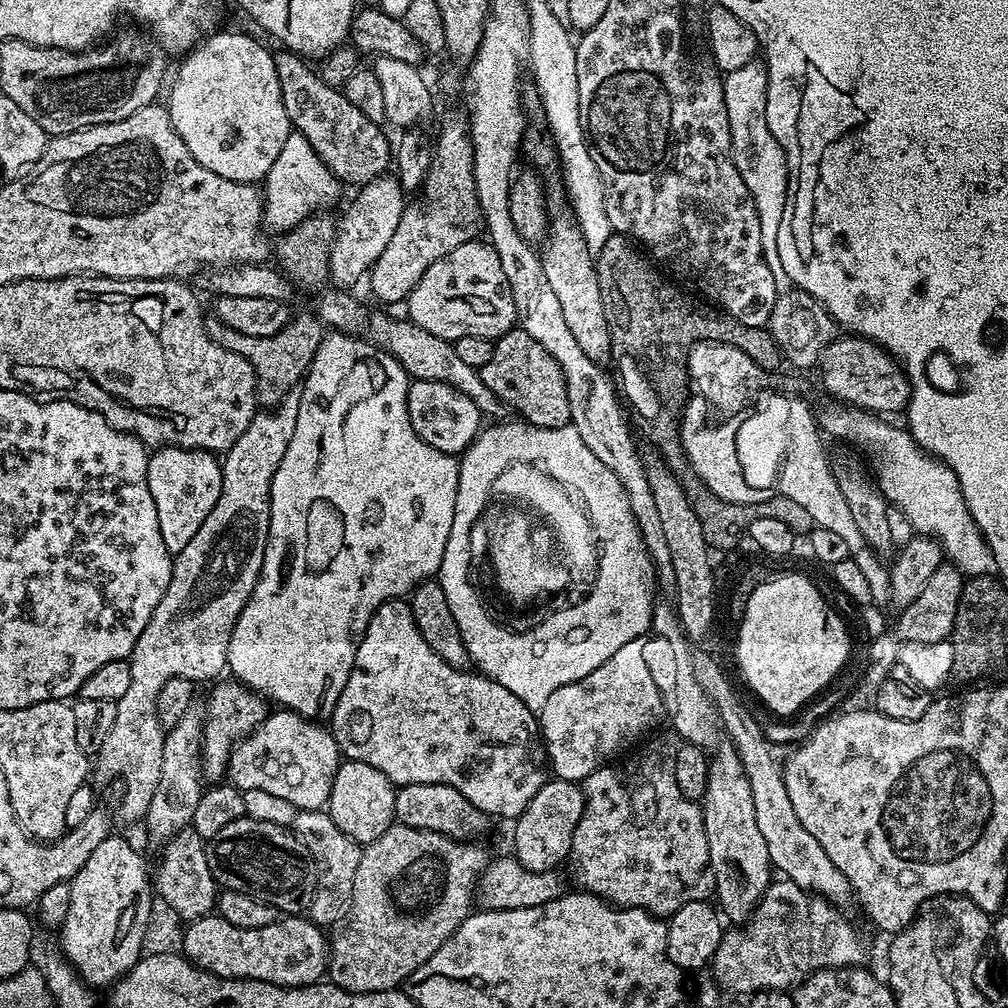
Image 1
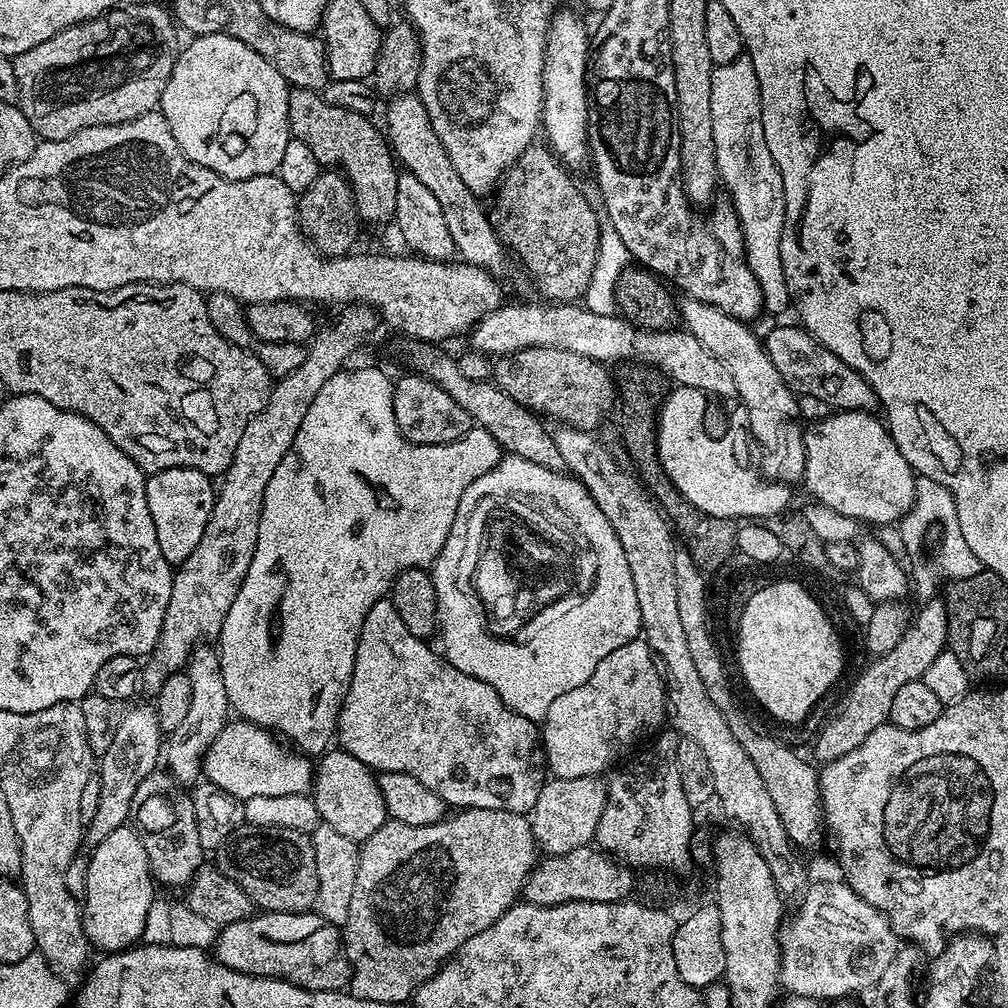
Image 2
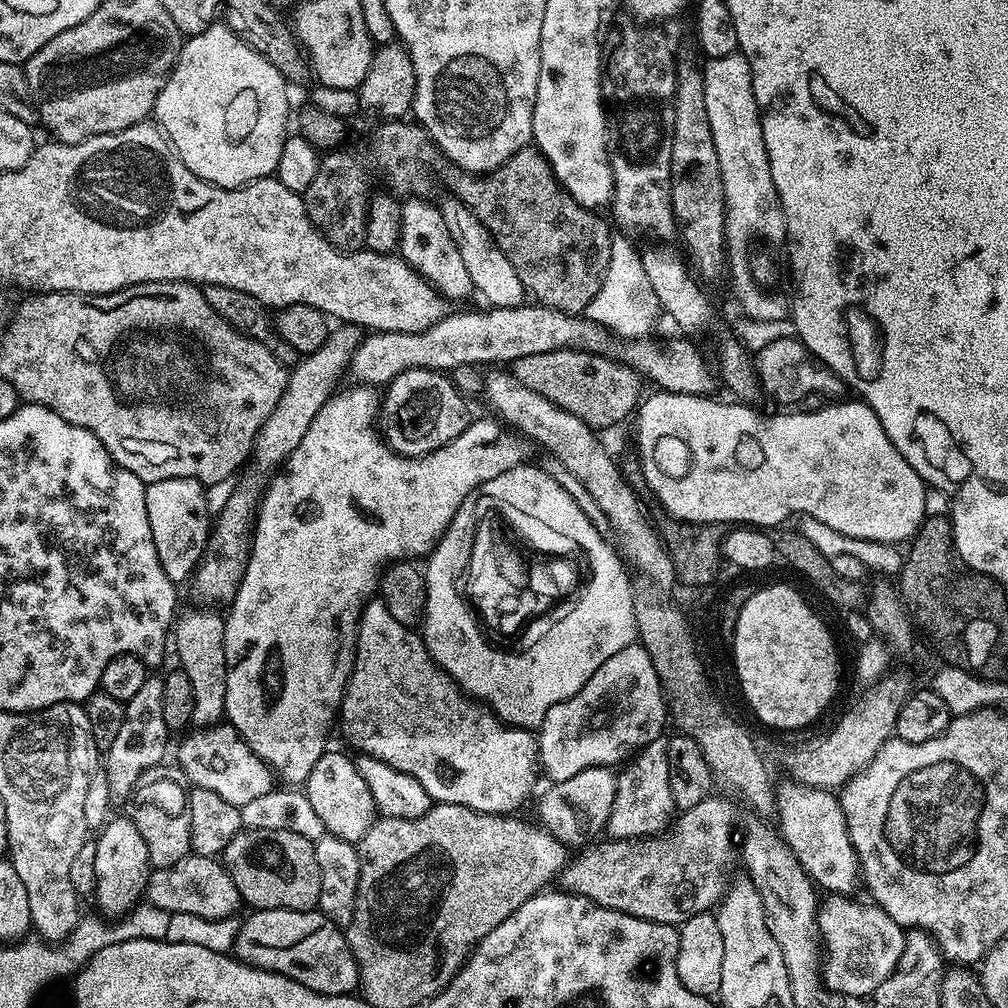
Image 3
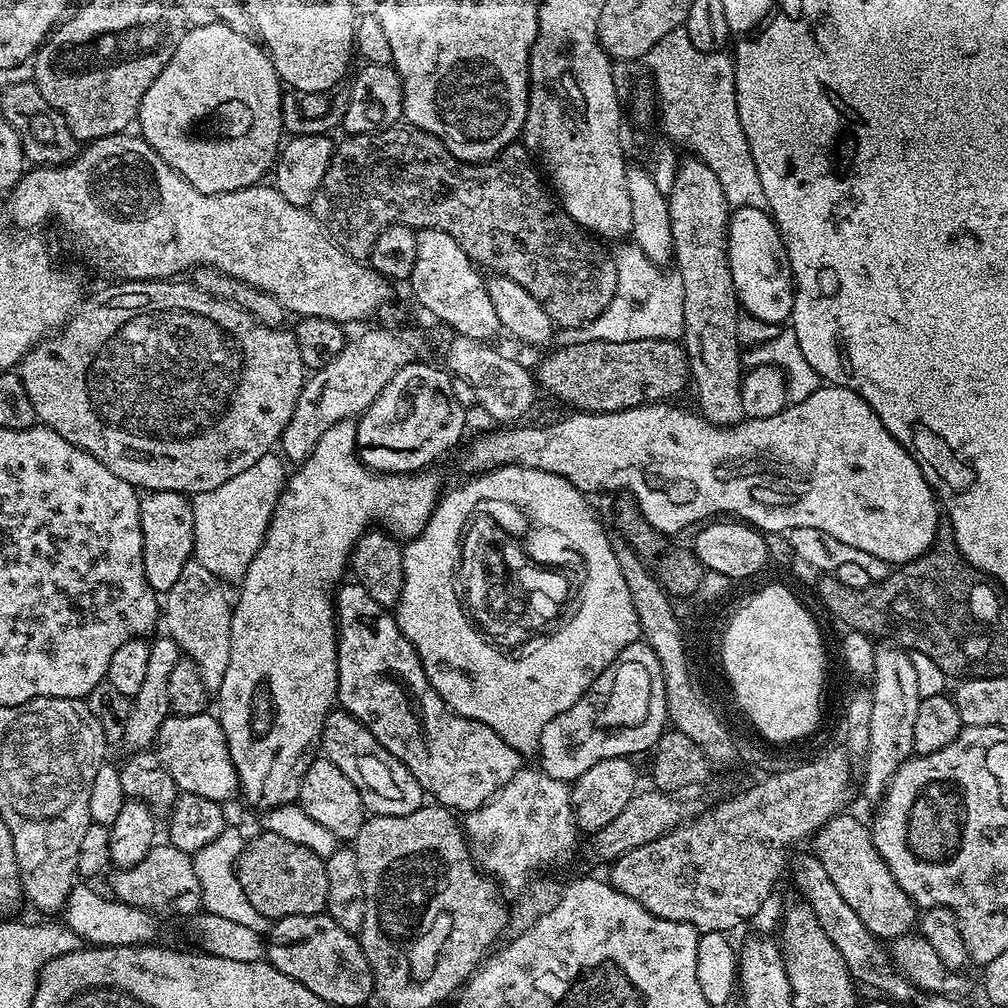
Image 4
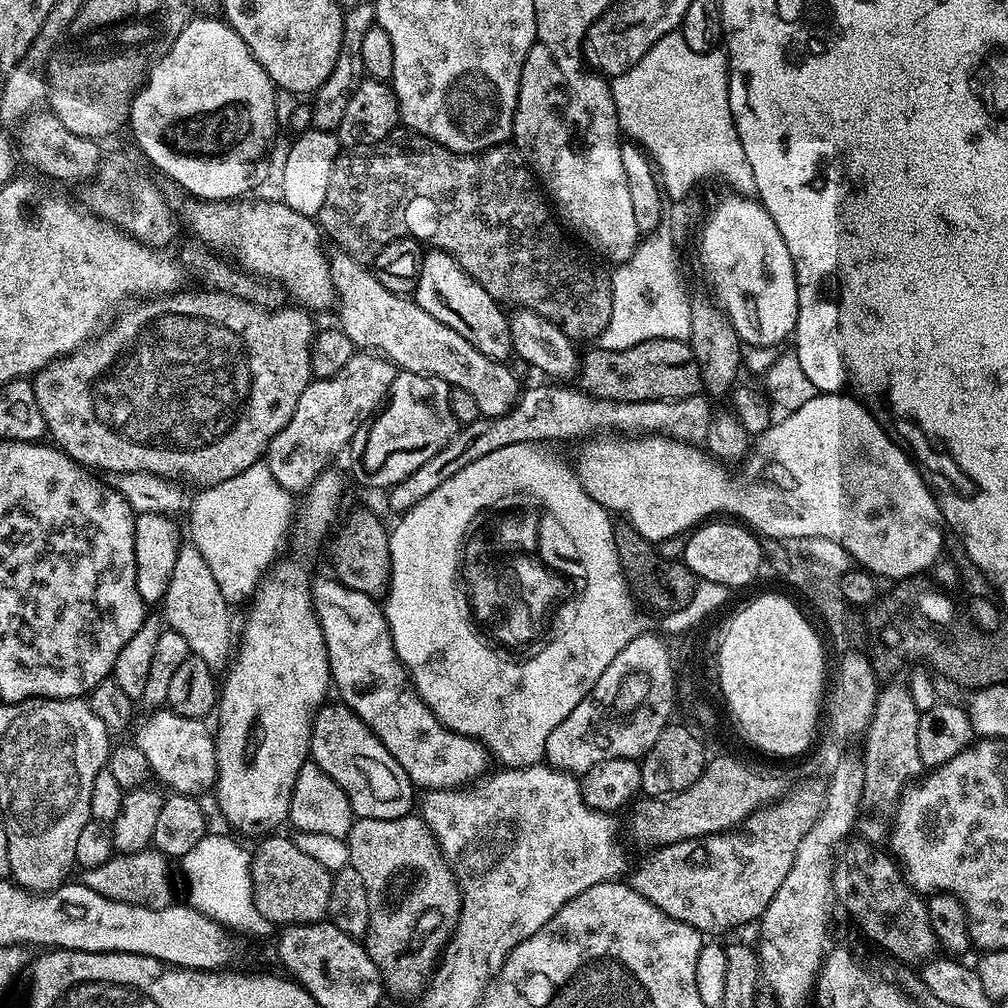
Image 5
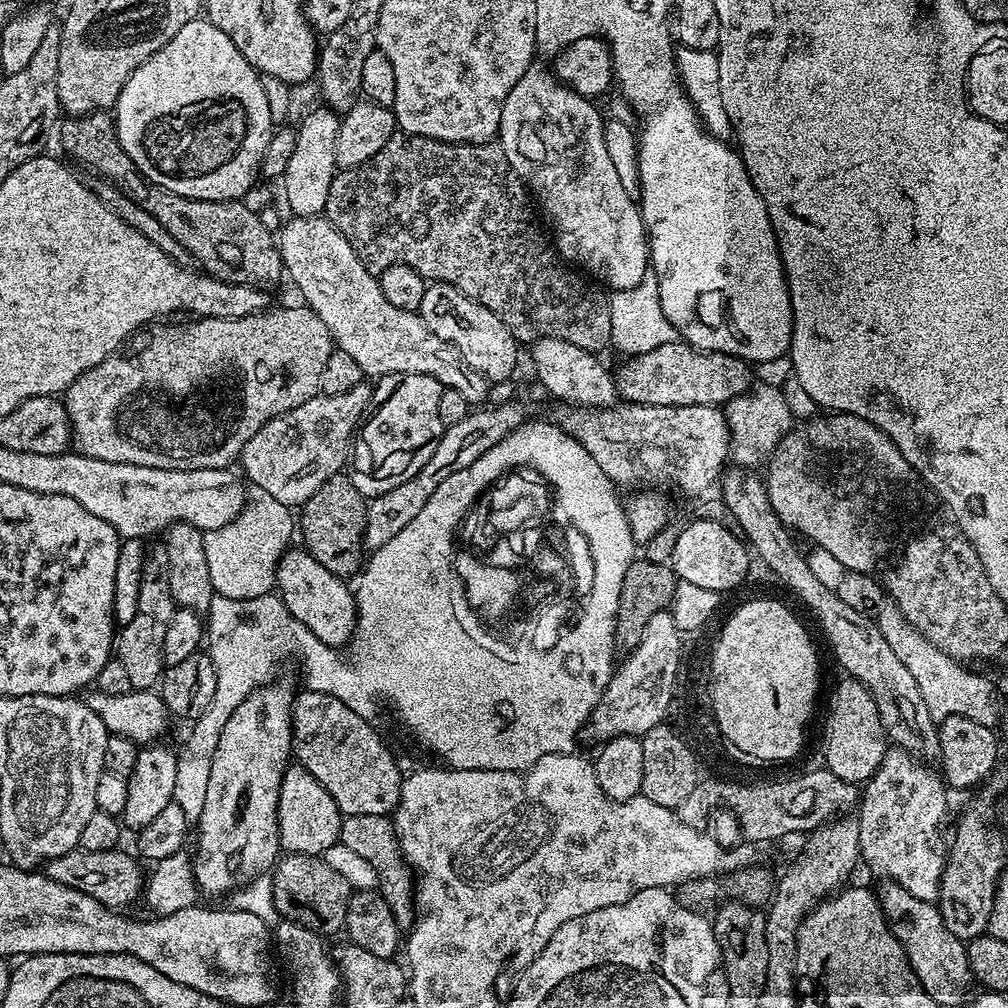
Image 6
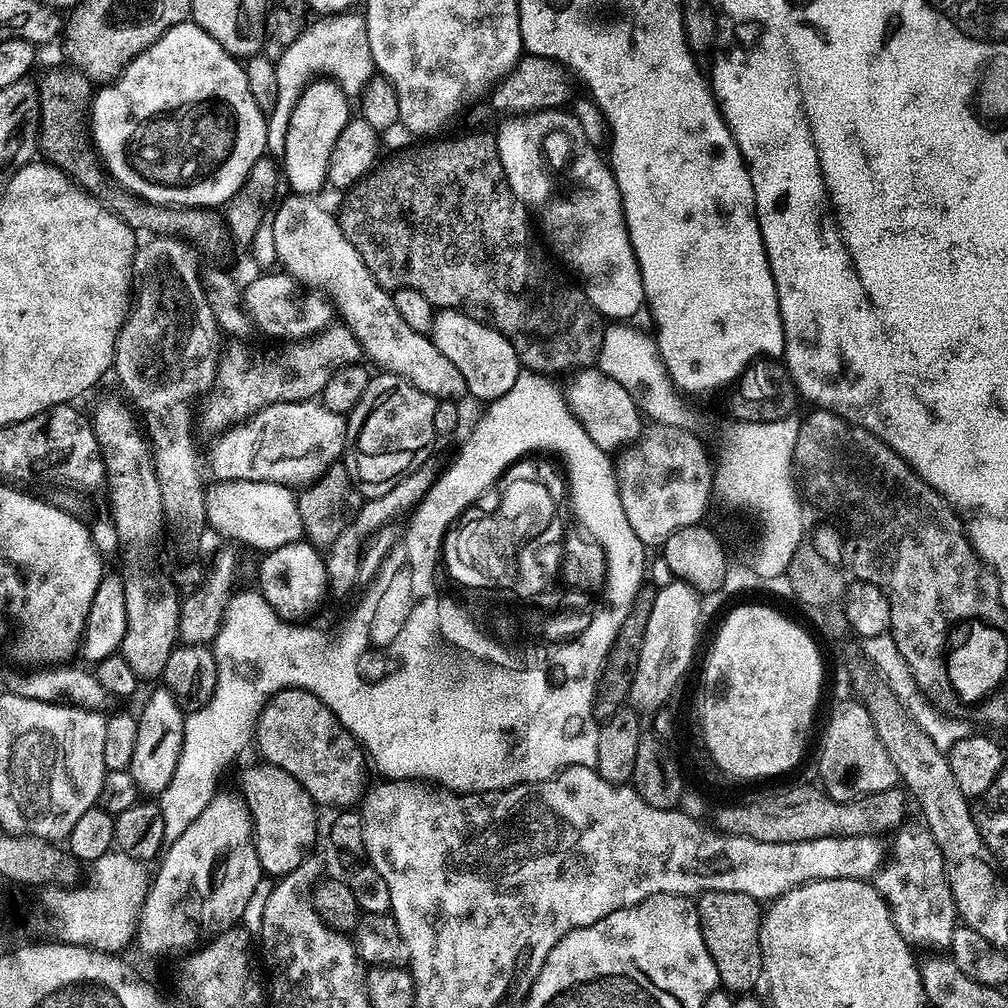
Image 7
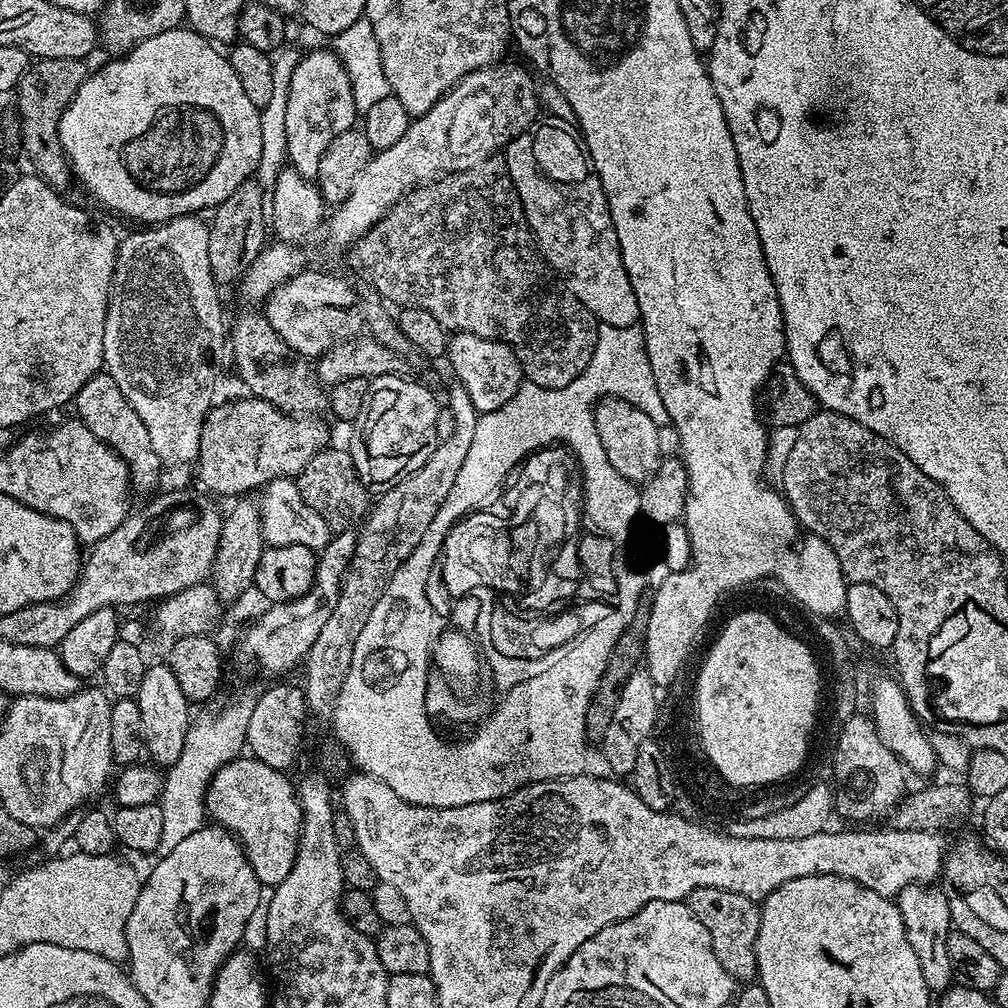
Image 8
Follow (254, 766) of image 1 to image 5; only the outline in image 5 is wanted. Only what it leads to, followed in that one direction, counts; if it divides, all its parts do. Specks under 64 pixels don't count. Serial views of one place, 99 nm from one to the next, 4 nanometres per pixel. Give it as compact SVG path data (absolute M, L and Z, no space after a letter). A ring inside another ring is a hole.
M170 710L149 712L152 713L137 726L134 742L146 754L151 775L157 776L161 785L169 784L176 794L200 794L203 788L211 789L216 782L216 742L207 723L182 718L182 714Z

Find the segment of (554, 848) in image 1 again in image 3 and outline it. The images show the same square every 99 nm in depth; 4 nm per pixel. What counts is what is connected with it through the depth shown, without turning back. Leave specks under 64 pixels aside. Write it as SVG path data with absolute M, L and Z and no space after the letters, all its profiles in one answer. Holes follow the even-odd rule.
M605 766L587 768L574 774L574 778L555 781L551 785L552 789L544 796L543 827L565 846L591 845L607 829L610 812L614 810L616 778L617 773L611 767Z

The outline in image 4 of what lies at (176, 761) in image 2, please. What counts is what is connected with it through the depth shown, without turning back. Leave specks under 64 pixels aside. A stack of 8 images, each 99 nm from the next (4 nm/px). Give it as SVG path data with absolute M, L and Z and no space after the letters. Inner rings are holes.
M193 558L189 560L186 566L182 566L182 574L178 577L178 582L174 582L174 586L170 586L170 590L163 597L162 600L162 628L164 624L163 631L169 636L175 644L180 648L181 653L187 659L194 662L194 666L198 666L198 674L202 674L202 682L206 684L206 690L210 694L219 693L220 687L222 686L222 678L226 678L226 666L230 666L230 638L232 637L232 609L233 605L228 604L228 596L224 593L225 585L222 581L210 572L206 568L199 564L199 562Z

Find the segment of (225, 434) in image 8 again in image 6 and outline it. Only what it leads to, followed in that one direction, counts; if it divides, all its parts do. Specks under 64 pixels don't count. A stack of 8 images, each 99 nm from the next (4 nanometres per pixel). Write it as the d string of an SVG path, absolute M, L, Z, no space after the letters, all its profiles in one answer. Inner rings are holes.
M361 382L352 390L346 390L346 394L333 396L317 394L302 402L302 406L275 416L273 420L266 422L266 426L262 426L262 430L258 430L258 434L254 434L254 438L250 438L250 442L246 442L239 459L239 463L244 464L243 475L245 477L248 475L257 484L255 487L259 491L270 494L291 510L299 509L311 498L314 490L318 490L318 486L326 482L326 478L337 475L343 469L340 468L343 464L345 467L350 456L350 445L356 426L360 422L360 415L363 414L371 397L372 388L367 383Z

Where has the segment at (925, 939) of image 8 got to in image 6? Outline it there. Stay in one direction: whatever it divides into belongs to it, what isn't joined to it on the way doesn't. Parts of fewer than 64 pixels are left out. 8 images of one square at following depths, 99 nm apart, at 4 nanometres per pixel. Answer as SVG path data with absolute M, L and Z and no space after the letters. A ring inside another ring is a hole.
M892 746L885 751L878 770L863 785L858 805L858 842L861 861L876 876L884 876L885 881L910 890L914 898L936 902L939 898L940 883L944 872L946 852L940 849L940 832L936 827L948 808L944 797L946 784L939 775L931 772L927 763L921 762L906 750Z

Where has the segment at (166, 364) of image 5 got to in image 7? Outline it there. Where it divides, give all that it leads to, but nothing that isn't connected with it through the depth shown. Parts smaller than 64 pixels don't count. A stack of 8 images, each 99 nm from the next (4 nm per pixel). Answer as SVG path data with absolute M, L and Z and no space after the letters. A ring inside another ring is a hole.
M333 322L307 338L281 344L284 345L277 352L256 356L253 360L244 352L236 352L233 356L221 355L216 366L214 387L207 393L208 405L204 408L204 424L210 431L223 433L243 424L266 406L283 400L298 402L319 397L334 370L357 363L362 356L359 342L343 322Z

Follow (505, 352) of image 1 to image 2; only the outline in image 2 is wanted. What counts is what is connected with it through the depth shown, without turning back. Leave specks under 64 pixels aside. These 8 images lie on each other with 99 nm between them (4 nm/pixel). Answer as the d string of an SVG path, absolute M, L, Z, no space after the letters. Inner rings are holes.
M534 346L523 348L517 352L508 352L505 356L499 357L494 364L494 383L514 402L518 402L523 408L531 408L533 412L549 421L560 420L561 425L570 428L582 428L585 430L596 430L603 418L604 412L613 408L614 401L618 396L617 385L612 385L612 376L607 367L598 360L591 360L585 356L579 356L566 350L547 348L546 346Z

